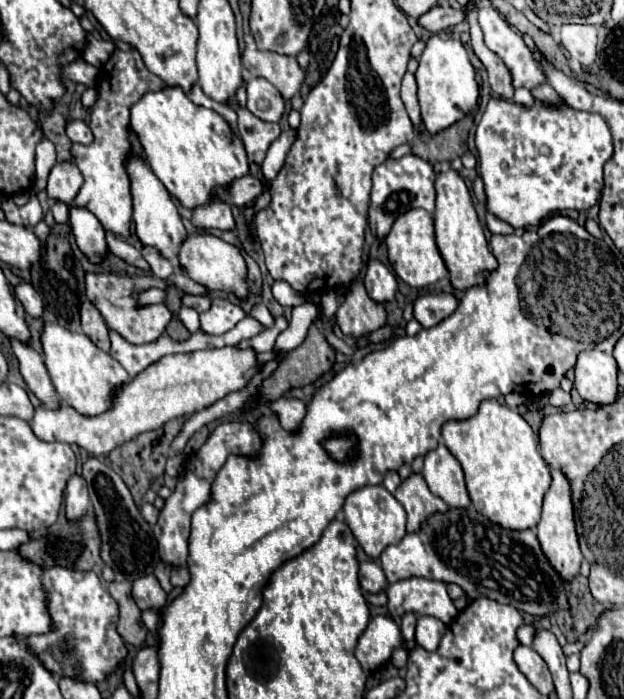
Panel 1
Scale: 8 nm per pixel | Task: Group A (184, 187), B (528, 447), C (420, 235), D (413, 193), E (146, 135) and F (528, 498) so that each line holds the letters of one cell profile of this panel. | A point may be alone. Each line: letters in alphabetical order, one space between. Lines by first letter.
A E
B F
C
D

